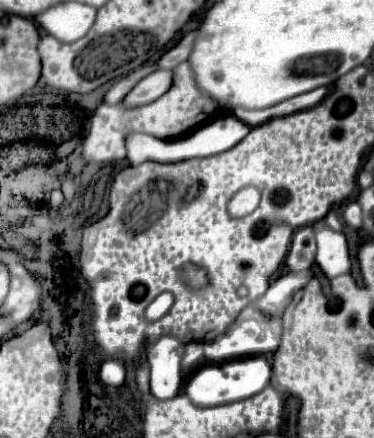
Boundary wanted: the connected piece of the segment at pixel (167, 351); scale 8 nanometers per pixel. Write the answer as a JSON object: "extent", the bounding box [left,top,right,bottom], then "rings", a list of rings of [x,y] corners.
{"extent":[146,336,184,400],"rings":[[[162,336],[146,348],[146,360],[150,362],[150,392],[158,400],[172,398],[180,392],[182,352],[184,344],[174,336]]]}

